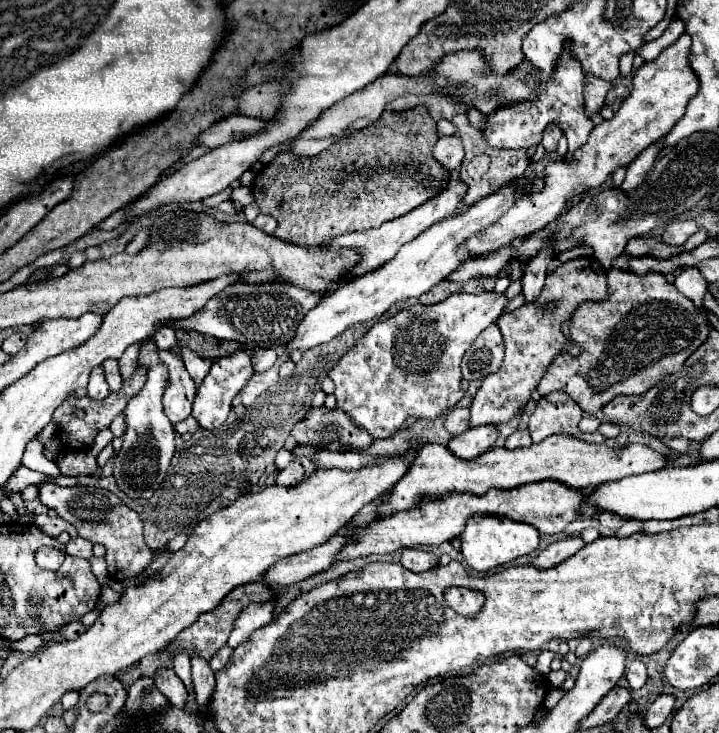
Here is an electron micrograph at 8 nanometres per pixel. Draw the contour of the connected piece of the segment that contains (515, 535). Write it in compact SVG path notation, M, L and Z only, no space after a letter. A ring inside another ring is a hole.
M472 517L466 521L466 527L460 535L464 561L474 571L490 571L504 563L510 563L522 555L528 555L538 549L538 531L532 525L508 521L502 517Z

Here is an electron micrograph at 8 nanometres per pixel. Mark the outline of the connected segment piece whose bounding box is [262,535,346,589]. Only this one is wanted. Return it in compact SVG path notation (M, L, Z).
M334 535L322 545L316 545L304 553L296 553L296 555L276 561L276 565L272 565L262 575L264 585L268 585L270 589L278 589L278 587L298 583L306 577L312 577L312 575L324 571L326 567L336 563L336 555L340 553L344 541L346 541L344 537Z

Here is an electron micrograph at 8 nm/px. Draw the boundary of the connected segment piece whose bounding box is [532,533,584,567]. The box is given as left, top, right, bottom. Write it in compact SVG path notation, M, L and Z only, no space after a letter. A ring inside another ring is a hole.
M574 533L562 541L556 541L552 543L548 549L544 549L534 561L532 565L534 567L554 567L562 561L566 561L568 557L572 557L576 551L580 551L584 547L584 541L580 537L580 533Z

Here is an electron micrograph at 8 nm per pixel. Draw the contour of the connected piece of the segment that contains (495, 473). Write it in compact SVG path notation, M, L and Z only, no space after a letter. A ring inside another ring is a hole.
M566 433L550 435L540 443L534 443L524 449L514 449L514 451L504 449L504 447L494 447L472 461L460 461L458 457L448 453L444 445L428 443L416 451L416 457L408 473L396 483L396 487L392 487L390 499L378 507L378 517L418 505L418 499L422 495L428 495L432 499L448 491L472 491L476 495L482 495L492 487L512 489L526 483L534 483L534 481L546 481L546 479L558 481L570 489L582 491L606 481L616 481L626 475L658 471L670 461L674 461L674 457L658 453L644 443L630 443L620 449L610 449L608 445L576 441L576 437L566 435Z

